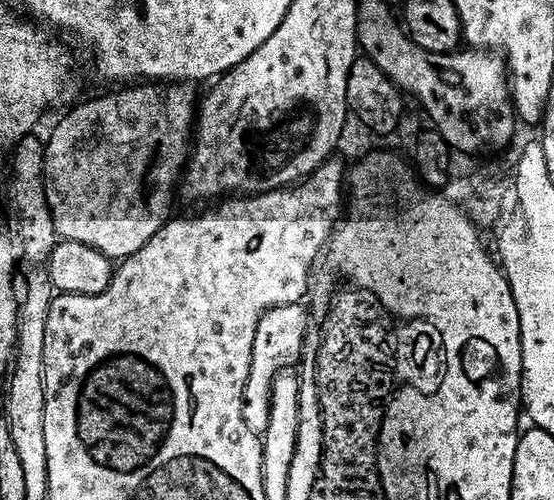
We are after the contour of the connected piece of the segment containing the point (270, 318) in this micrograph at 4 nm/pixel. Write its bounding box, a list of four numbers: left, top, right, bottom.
[244,303,307,437]

